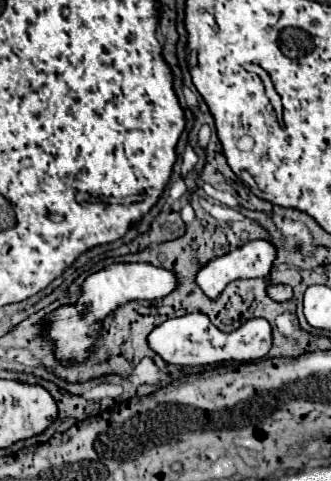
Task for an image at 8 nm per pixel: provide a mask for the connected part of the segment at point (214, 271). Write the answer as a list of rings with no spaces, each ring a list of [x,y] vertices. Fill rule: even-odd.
[[[249,241],[203,265],[195,275],[195,283],[207,297],[215,299],[231,281],[267,277],[273,259],[275,247],[269,241]]]

